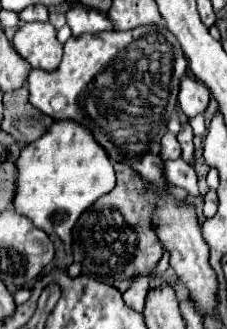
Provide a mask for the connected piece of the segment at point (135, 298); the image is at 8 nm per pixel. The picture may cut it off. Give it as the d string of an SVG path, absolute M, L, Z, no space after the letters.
M134 279L130 289L126 293L122 293L122 301L136 313L142 313L142 309L144 309L148 283L150 283L150 279Z

